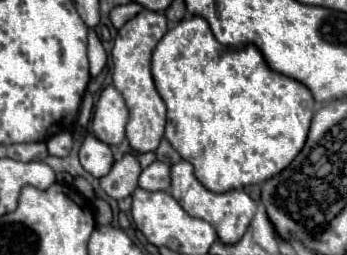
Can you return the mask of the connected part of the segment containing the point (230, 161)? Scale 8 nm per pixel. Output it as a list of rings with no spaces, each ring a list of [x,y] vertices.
[[[188,16],[164,34],[152,52],[152,76],[168,108],[166,140],[194,166],[196,178],[210,192],[228,192],[276,176],[296,158],[306,142],[316,106],[312,92],[298,80],[272,72],[252,44],[236,50],[220,48],[202,16]]]

